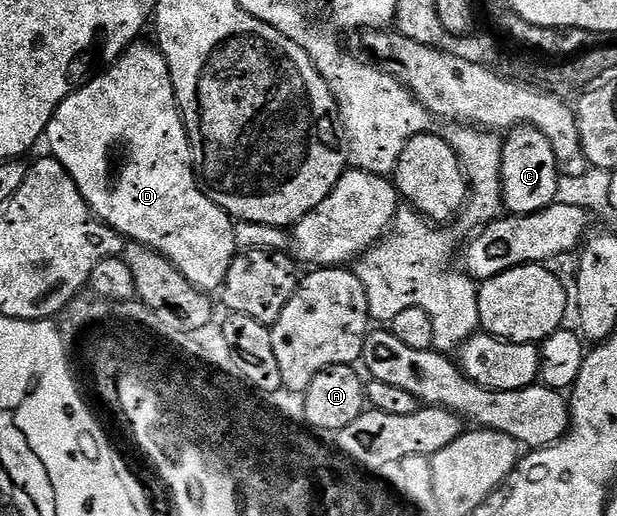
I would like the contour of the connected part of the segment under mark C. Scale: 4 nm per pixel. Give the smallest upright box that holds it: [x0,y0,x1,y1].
[499,127,559,215]

